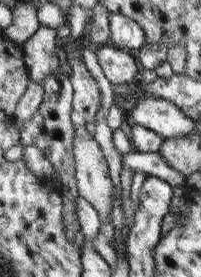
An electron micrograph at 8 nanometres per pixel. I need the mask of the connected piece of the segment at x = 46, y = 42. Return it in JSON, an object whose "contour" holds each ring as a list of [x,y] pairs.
{"contour":[[[43,26],[24,45],[31,81],[46,83],[46,78],[58,70],[60,44],[58,29]]]}

